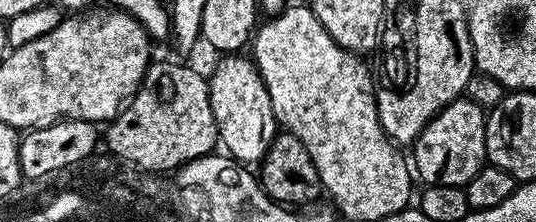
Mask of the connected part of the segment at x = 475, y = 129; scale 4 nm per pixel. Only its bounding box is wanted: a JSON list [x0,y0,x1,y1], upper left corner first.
[411,97,487,187]

